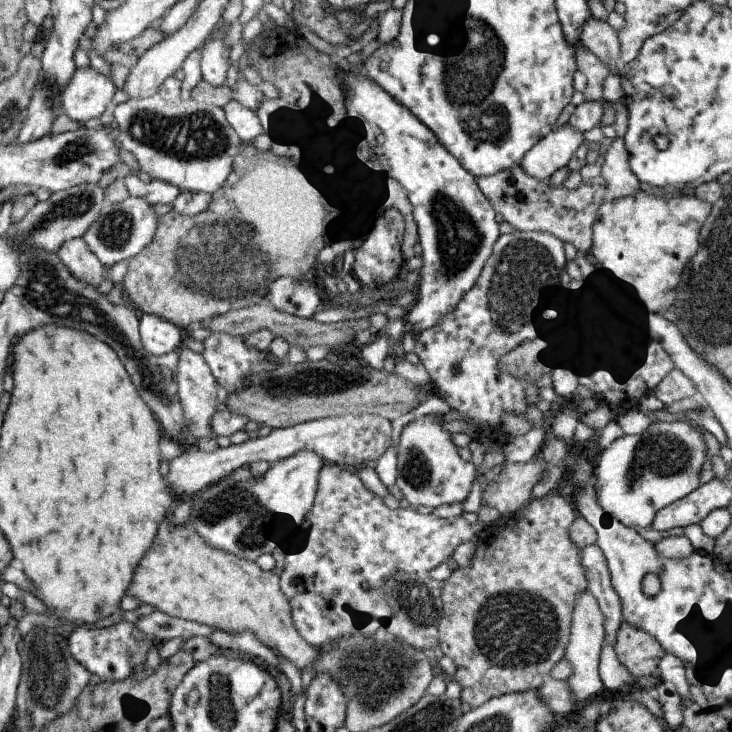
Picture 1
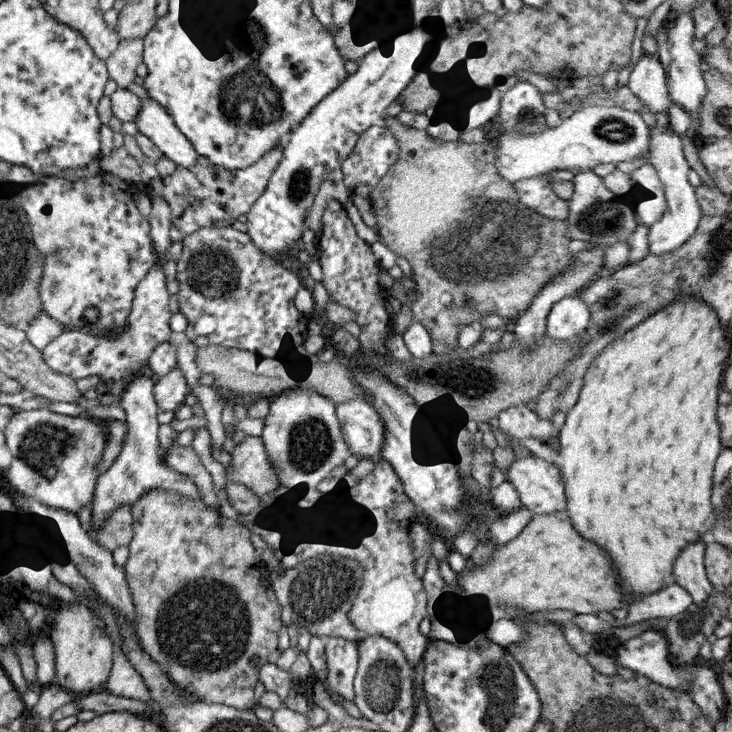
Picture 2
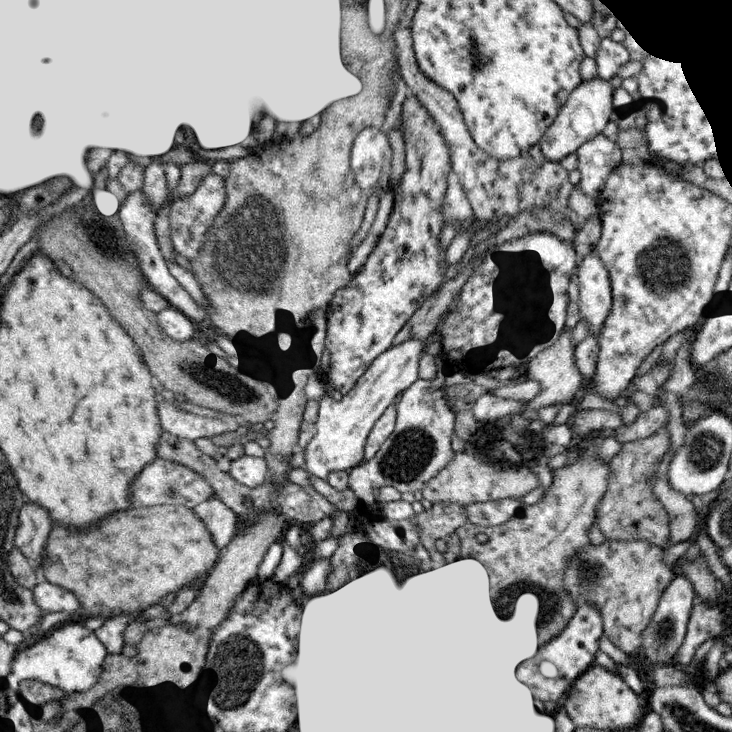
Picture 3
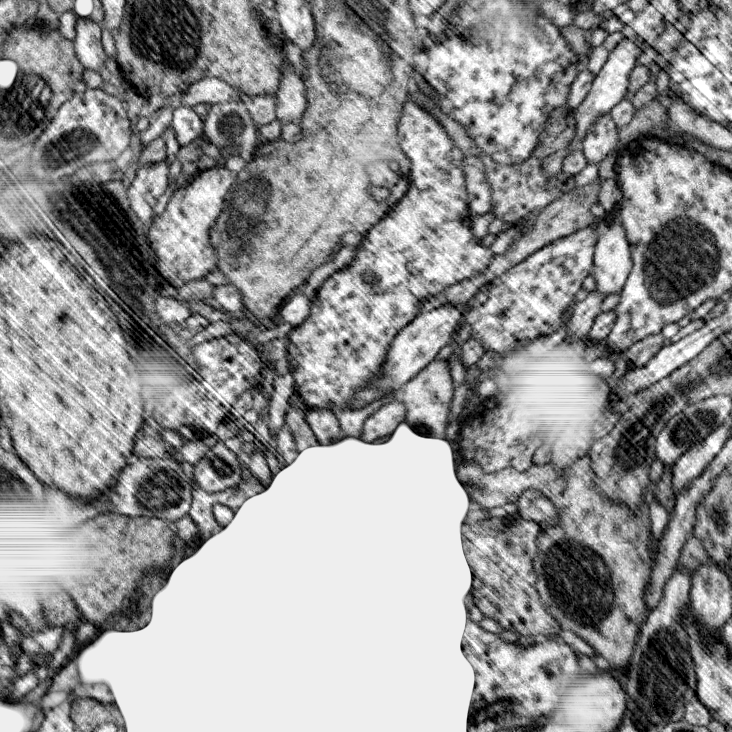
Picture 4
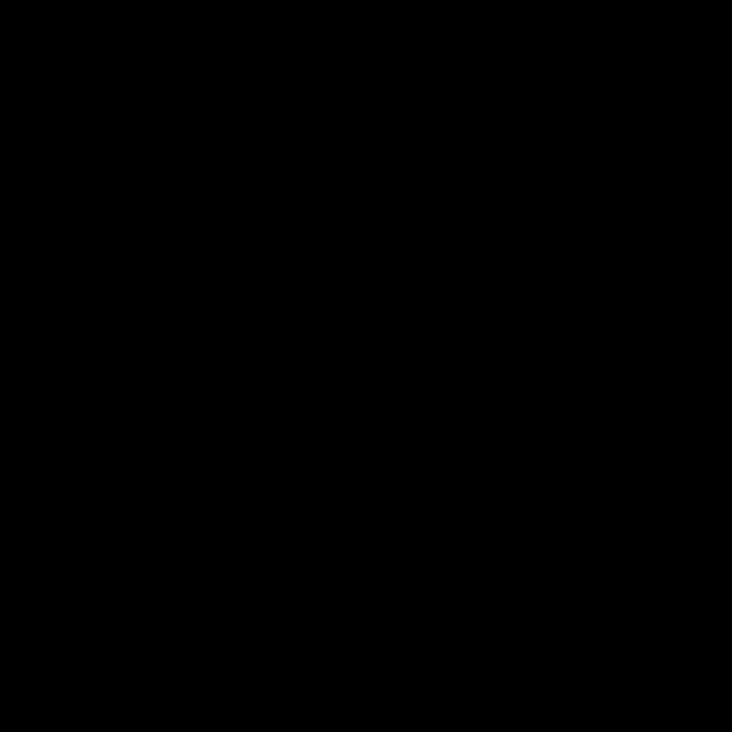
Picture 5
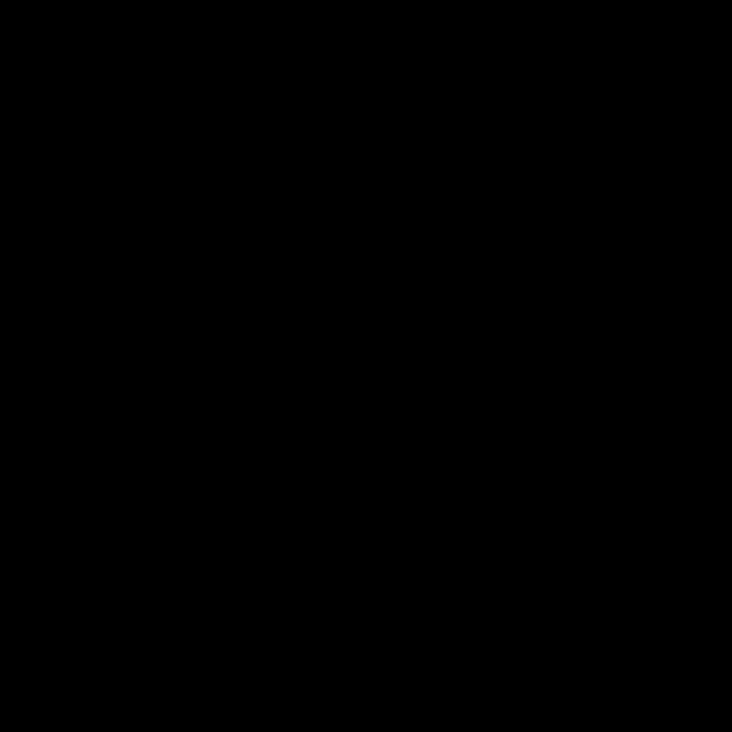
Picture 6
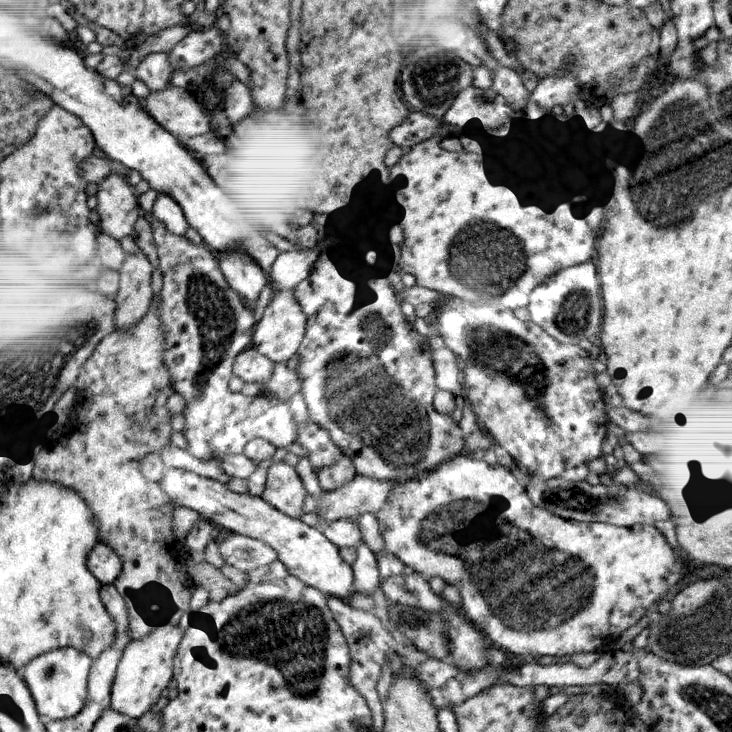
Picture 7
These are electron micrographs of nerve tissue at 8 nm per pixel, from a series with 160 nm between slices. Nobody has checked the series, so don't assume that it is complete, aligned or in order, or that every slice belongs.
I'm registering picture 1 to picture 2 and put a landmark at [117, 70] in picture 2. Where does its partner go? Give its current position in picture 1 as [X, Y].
[608, 72]

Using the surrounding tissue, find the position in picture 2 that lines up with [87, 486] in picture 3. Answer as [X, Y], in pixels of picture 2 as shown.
[631, 496]

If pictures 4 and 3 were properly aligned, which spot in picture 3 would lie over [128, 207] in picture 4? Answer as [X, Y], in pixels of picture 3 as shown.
[123, 212]

